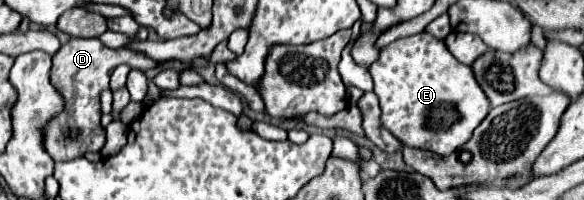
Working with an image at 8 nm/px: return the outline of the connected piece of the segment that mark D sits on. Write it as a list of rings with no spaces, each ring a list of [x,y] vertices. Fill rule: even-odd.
[[[70,39],[66,45],[60,47],[58,55],[52,57],[52,75],[54,83],[62,91],[66,99],[64,115],[58,115],[54,125],[46,129],[46,151],[54,161],[70,161],[82,157],[86,151],[100,151],[104,147],[104,127],[100,125],[100,91],[108,89],[110,71],[122,63],[130,65],[132,69],[148,71],[158,67],[160,63],[150,59],[140,51],[130,51],[128,47],[110,49],[100,39]]]

